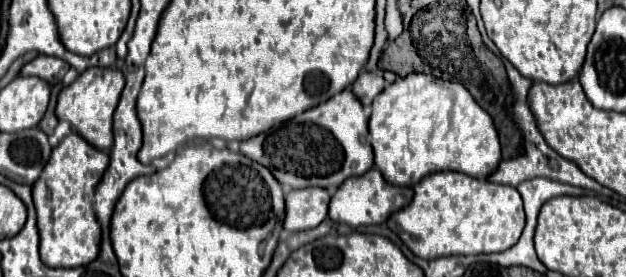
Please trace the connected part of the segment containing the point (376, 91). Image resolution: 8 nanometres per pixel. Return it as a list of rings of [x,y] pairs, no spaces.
[[[363,70],[357,78],[357,82],[353,84],[353,92],[357,94],[357,98],[361,100],[361,104],[365,108],[371,108],[373,100],[383,92],[385,88],[385,78],[381,72],[367,72]]]

